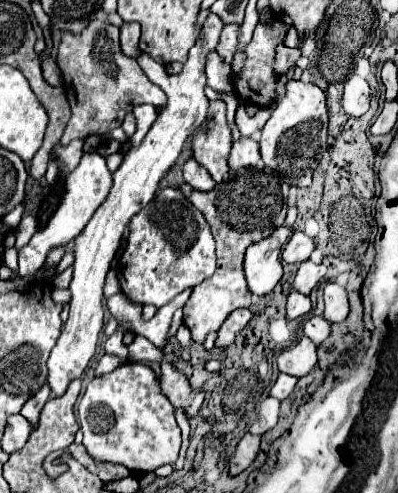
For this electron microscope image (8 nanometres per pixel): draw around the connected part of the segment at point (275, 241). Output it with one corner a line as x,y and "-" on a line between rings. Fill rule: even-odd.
283,224
275,228
273,234
263,238
261,242
255,242
255,246
247,248
247,254
243,258
243,270
247,274
247,286
253,294
269,294
281,280
281,250
283,242
287,242
291,234
293,230

